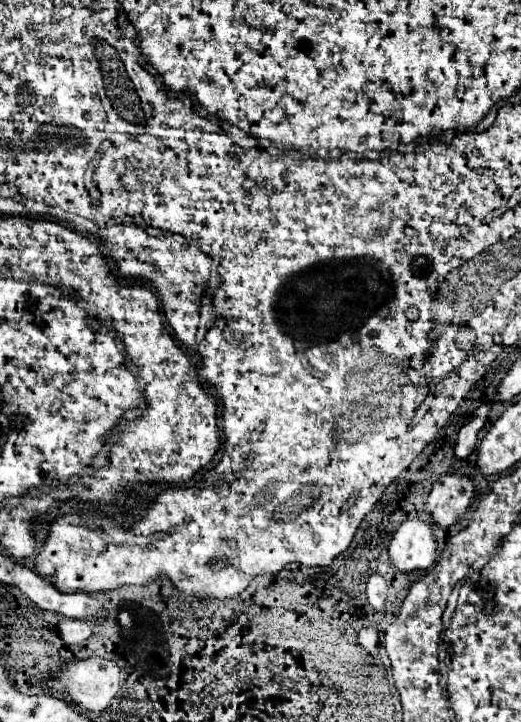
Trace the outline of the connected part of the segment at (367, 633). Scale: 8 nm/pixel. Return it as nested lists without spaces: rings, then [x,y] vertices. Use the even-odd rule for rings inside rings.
[[[366,628],[366,630],[362,630],[362,632],[358,634],[358,642],[360,642],[360,646],[362,646],[368,654],[372,654],[372,656],[378,654],[380,636],[378,636],[378,632],[376,632],[374,628]]]

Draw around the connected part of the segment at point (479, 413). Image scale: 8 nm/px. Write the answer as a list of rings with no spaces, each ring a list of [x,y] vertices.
[[[482,404],[482,406],[468,418],[468,422],[460,428],[458,440],[456,440],[456,446],[454,446],[454,456],[456,456],[456,460],[464,460],[464,458],[476,448],[478,432],[480,432],[482,426],[486,424],[486,414],[490,412],[490,408],[492,408],[492,404]]]

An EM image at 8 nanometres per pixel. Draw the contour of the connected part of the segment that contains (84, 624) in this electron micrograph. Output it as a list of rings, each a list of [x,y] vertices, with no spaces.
[[[60,620],[60,634],[66,644],[84,642],[92,634],[92,626],[98,624],[98,620]]]

